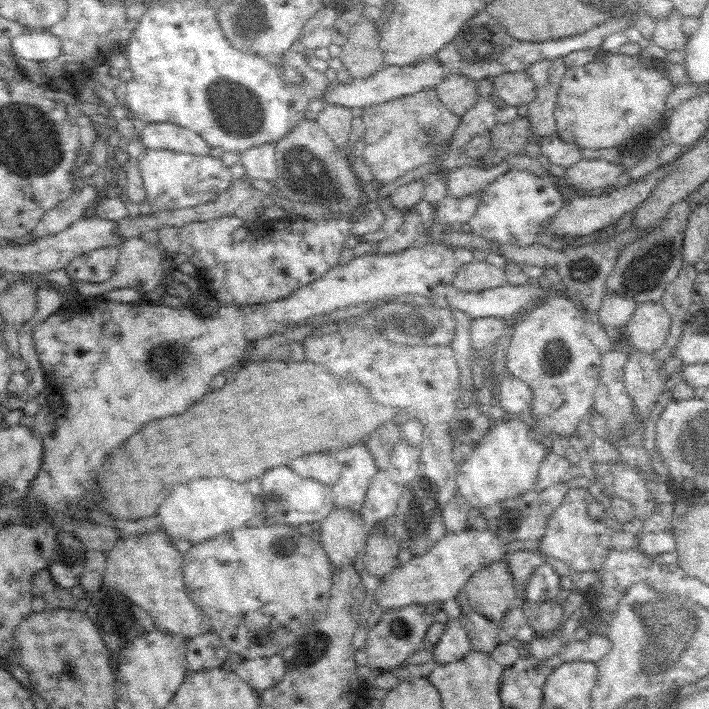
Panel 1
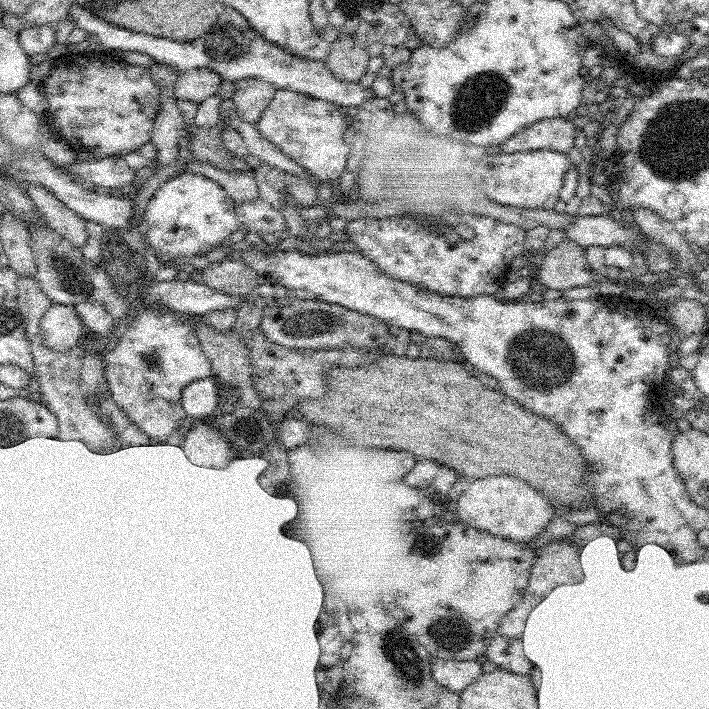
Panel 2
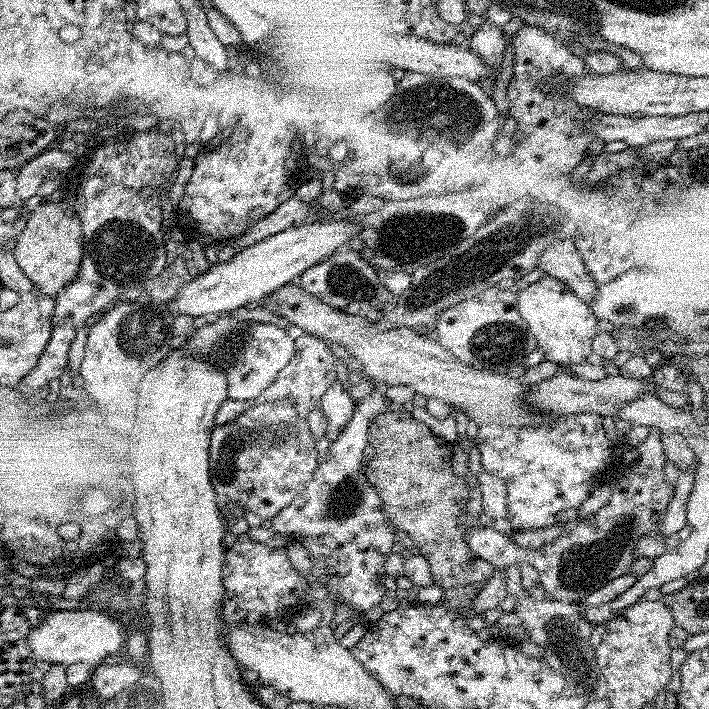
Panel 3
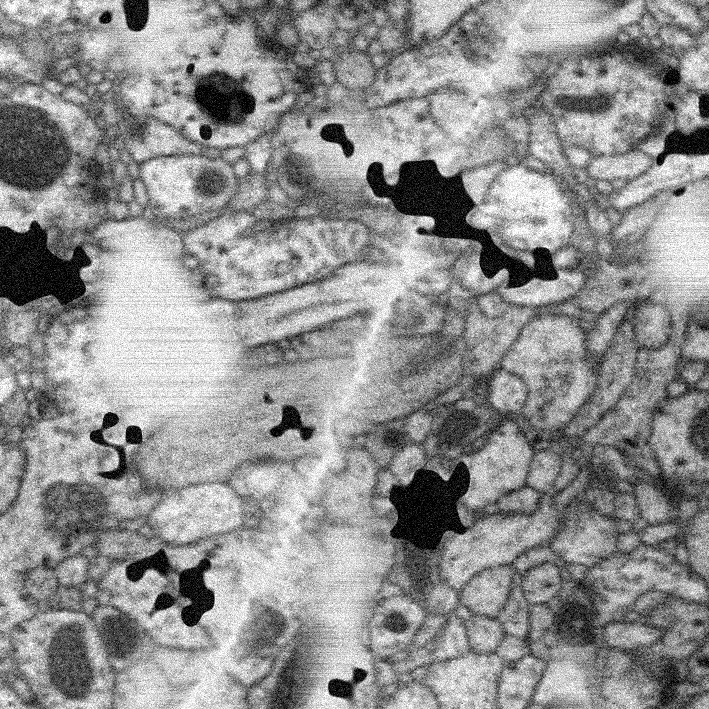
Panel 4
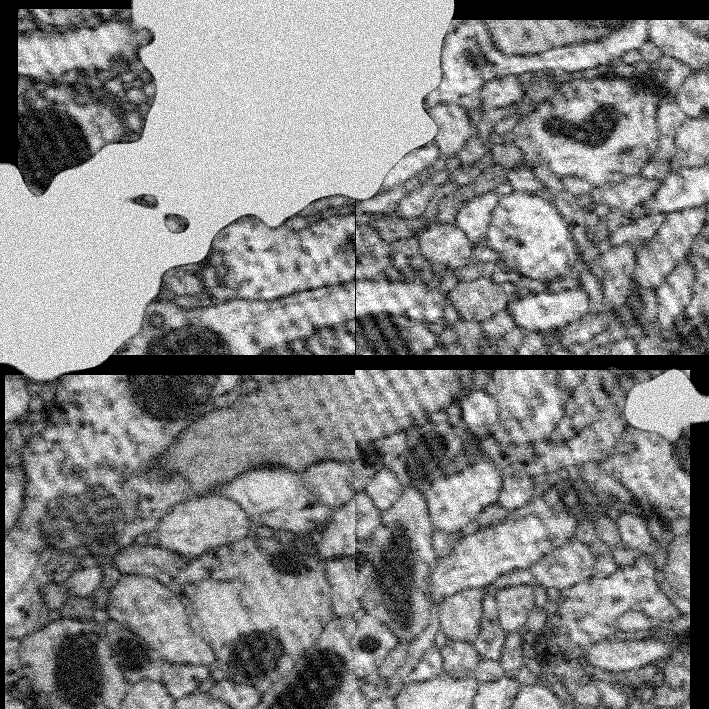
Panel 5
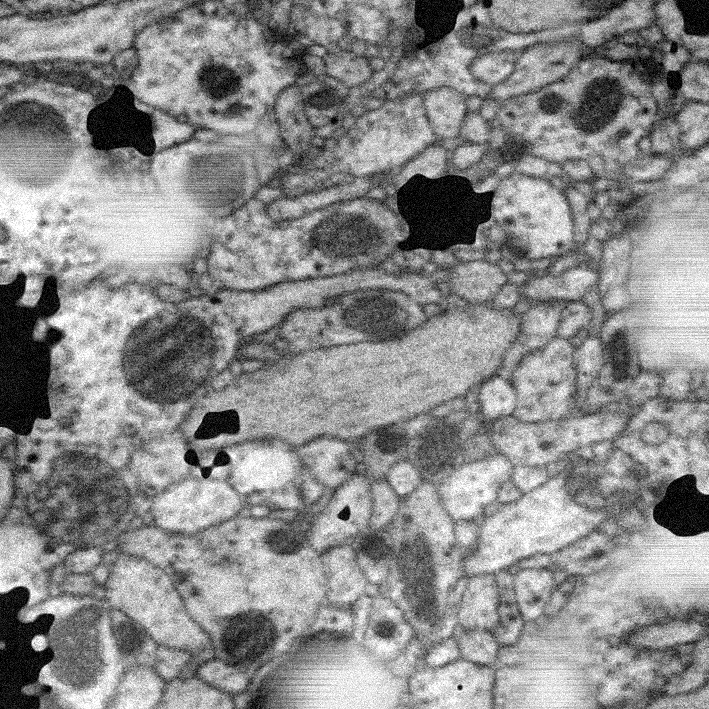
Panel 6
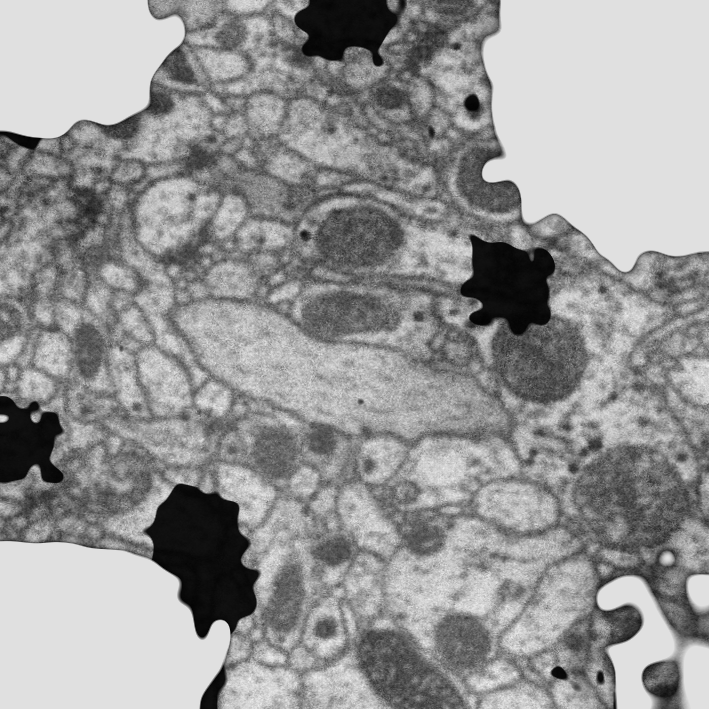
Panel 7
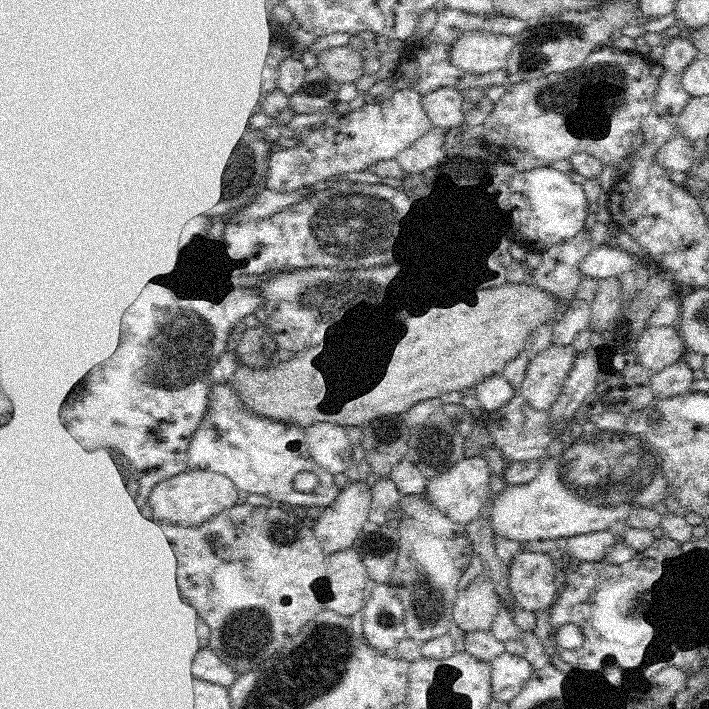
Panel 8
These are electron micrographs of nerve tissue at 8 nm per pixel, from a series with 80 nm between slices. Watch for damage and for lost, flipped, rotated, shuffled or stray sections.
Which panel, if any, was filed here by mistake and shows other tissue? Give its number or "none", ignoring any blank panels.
3

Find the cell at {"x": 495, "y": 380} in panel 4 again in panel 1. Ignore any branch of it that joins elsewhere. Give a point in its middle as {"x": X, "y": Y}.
{"x": 516, "y": 397}

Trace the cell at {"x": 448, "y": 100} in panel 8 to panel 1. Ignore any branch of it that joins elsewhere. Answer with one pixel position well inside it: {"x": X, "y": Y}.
{"x": 459, "y": 93}

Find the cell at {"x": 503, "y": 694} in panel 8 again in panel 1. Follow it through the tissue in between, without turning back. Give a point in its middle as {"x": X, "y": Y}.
{"x": 522, "y": 691}

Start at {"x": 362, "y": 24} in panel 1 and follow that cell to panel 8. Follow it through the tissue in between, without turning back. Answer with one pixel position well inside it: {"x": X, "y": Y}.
{"x": 343, "y": 63}

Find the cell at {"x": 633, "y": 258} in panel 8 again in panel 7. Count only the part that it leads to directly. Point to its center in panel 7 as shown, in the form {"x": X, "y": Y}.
{"x": 117, "y": 277}

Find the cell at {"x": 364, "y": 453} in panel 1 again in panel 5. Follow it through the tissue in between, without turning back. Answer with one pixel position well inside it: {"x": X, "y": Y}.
{"x": 350, "y": 532}

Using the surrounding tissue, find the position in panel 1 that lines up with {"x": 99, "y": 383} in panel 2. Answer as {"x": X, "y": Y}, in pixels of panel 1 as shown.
{"x": 609, "y": 383}

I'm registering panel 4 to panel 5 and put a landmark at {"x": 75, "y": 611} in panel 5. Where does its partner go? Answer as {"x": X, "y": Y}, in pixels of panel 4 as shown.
{"x": 67, "y": 597}

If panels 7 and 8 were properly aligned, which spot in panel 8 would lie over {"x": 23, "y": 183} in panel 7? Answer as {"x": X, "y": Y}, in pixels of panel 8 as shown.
{"x": 688, "y": 174}

